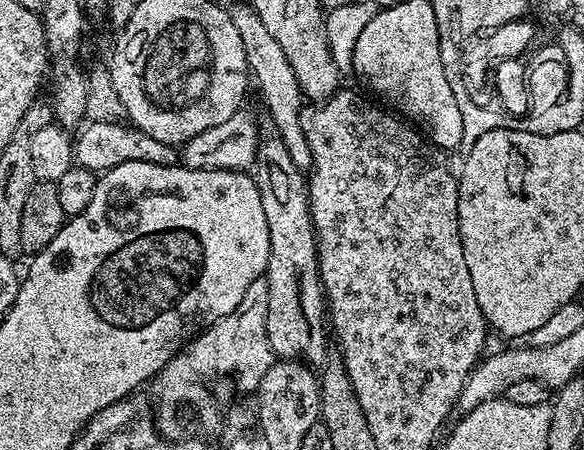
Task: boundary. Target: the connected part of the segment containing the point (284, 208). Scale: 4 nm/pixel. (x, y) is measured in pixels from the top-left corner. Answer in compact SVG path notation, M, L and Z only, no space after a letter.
M269 133L261 138L256 150L254 178L258 197L262 197L262 213L266 213L264 227L270 229L270 257L266 261L266 333L273 356L284 361L323 364L326 354L326 300L324 286L320 283L316 231L312 228L312 214L308 208L305 172L290 161L290 153L286 153L286 145L279 135Z

